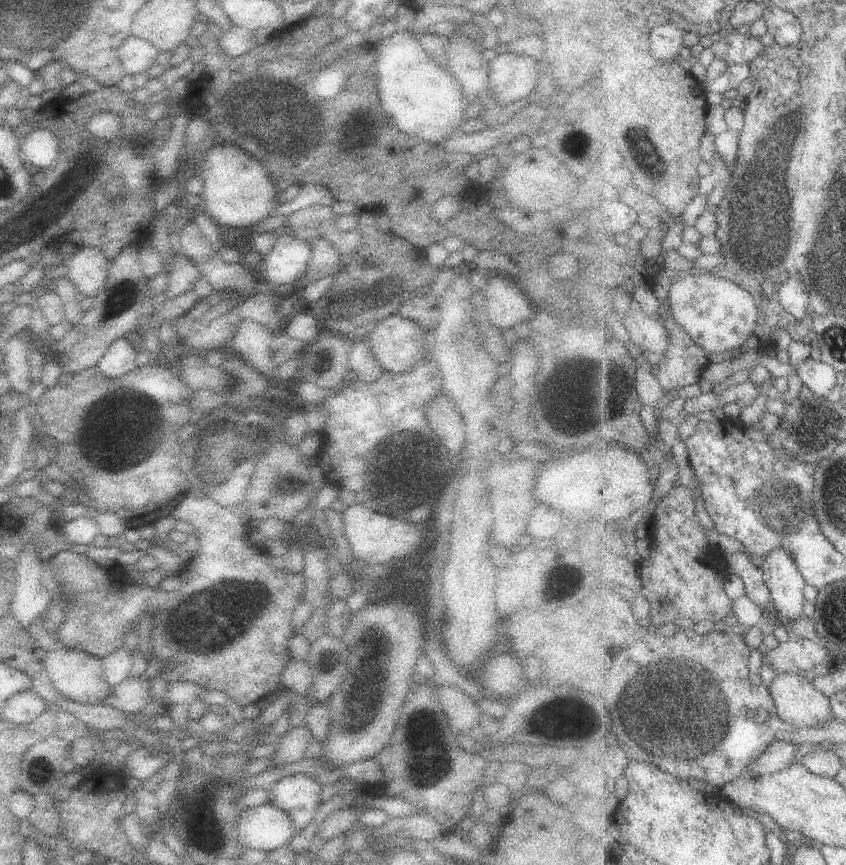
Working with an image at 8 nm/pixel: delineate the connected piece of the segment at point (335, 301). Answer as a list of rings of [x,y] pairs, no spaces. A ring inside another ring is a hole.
[[[376,209],[362,210],[357,228],[363,235],[363,244],[347,260],[344,270],[336,276],[326,294],[308,305],[322,328],[341,333],[352,340],[367,338],[378,322],[396,315],[405,301],[431,293],[442,270],[428,262],[427,250],[416,249],[393,232],[380,232],[377,228],[378,213]]]

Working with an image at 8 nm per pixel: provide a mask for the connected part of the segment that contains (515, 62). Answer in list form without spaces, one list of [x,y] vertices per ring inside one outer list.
[[[506,52],[490,64],[490,88],[500,104],[531,98],[540,78],[540,66],[530,56]]]

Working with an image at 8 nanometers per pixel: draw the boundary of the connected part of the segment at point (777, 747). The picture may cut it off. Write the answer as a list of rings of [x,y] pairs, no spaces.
[[[779,741],[766,750],[761,758],[758,758],[748,770],[758,775],[775,774],[796,764],[800,746],[790,741]]]

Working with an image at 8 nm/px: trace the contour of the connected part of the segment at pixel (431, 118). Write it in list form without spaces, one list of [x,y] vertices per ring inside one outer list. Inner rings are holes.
[[[394,32],[378,46],[376,74],[380,82],[380,100],[384,110],[392,114],[398,130],[437,146],[462,128],[468,102],[458,82],[448,68],[438,66],[422,52],[422,46],[410,32]]]

